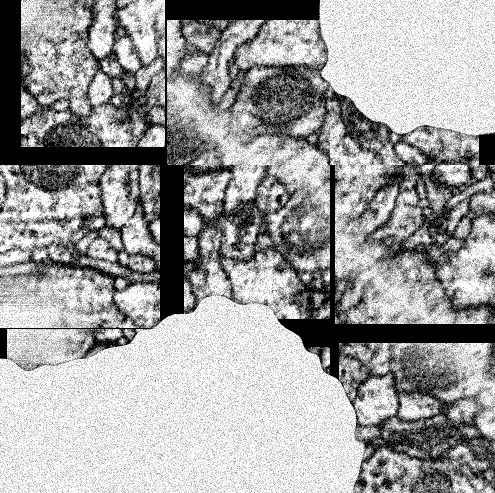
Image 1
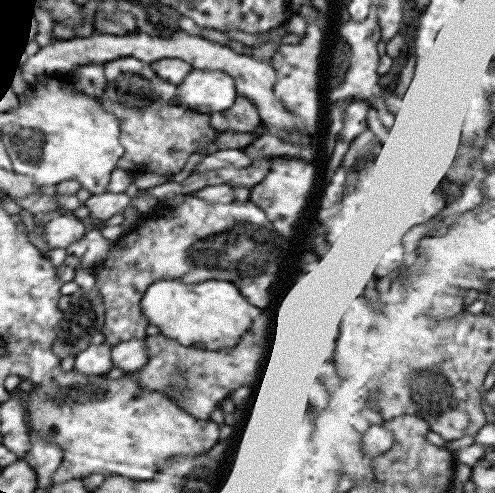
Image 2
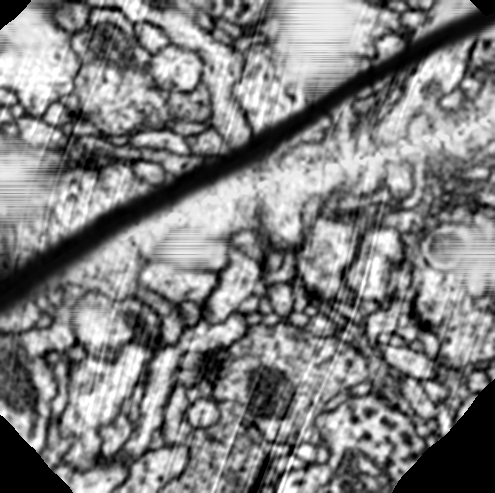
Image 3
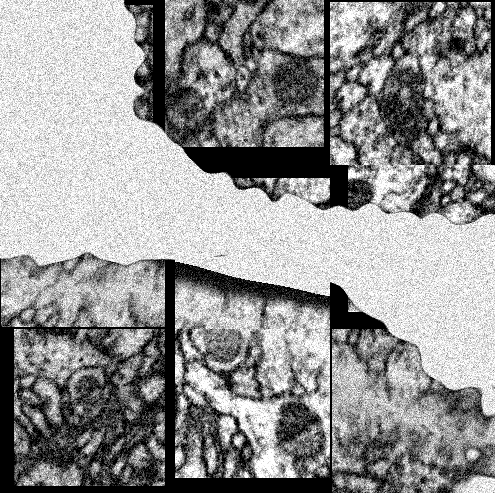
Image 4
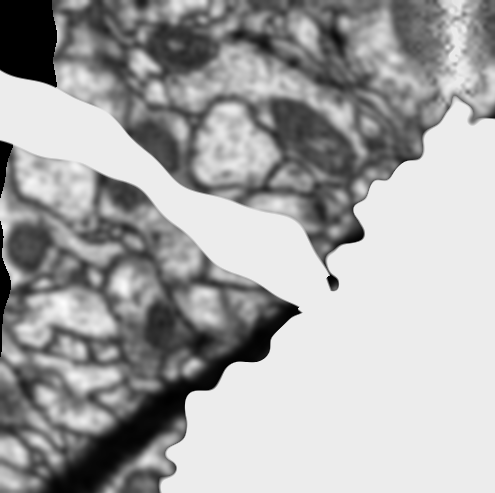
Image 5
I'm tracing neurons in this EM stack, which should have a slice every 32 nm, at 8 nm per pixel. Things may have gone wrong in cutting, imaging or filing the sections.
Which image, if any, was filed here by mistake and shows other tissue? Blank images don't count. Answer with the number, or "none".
none

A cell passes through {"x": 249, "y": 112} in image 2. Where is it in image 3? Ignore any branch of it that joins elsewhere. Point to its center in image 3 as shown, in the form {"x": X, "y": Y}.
{"x": 196, "y": 106}

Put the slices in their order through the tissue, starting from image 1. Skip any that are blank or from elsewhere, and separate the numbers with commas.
1, 5, 4, 3, 2

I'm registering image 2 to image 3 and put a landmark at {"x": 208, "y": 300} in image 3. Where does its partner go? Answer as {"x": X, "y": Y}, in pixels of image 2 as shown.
{"x": 336, "y": 352}

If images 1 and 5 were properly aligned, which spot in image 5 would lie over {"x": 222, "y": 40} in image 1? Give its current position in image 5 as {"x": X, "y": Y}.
{"x": 68, "y": 249}

